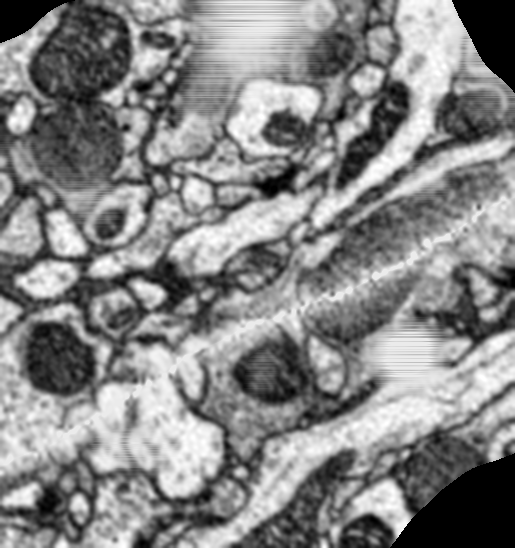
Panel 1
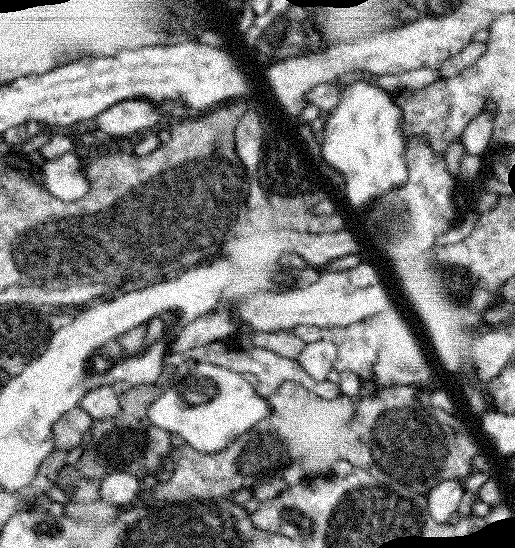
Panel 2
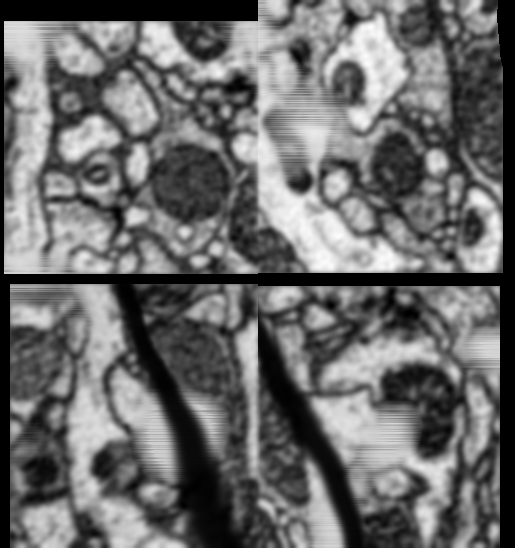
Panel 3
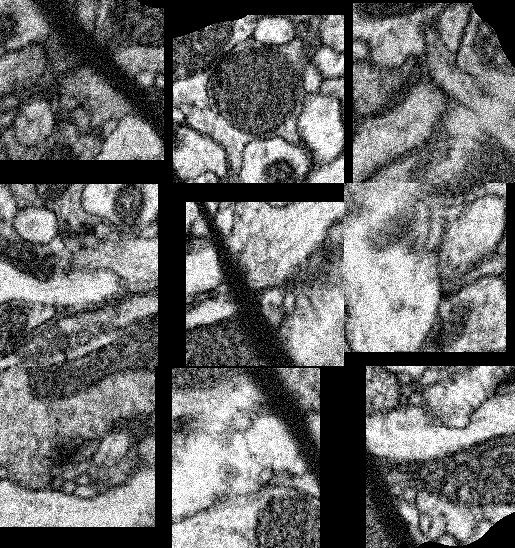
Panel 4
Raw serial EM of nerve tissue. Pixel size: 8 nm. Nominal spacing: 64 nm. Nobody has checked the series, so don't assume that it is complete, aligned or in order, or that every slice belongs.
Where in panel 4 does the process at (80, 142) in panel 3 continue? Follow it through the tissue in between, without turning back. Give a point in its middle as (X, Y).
(320, 124)

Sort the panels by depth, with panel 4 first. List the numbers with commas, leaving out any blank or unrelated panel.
4, 1, 2, 3

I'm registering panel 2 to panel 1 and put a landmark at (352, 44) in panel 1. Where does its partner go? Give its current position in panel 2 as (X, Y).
(98, 445)

